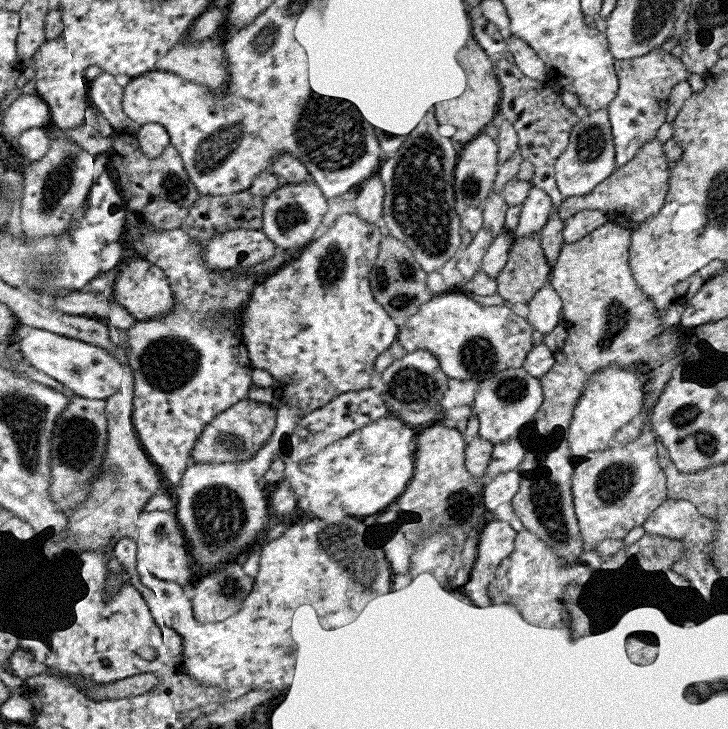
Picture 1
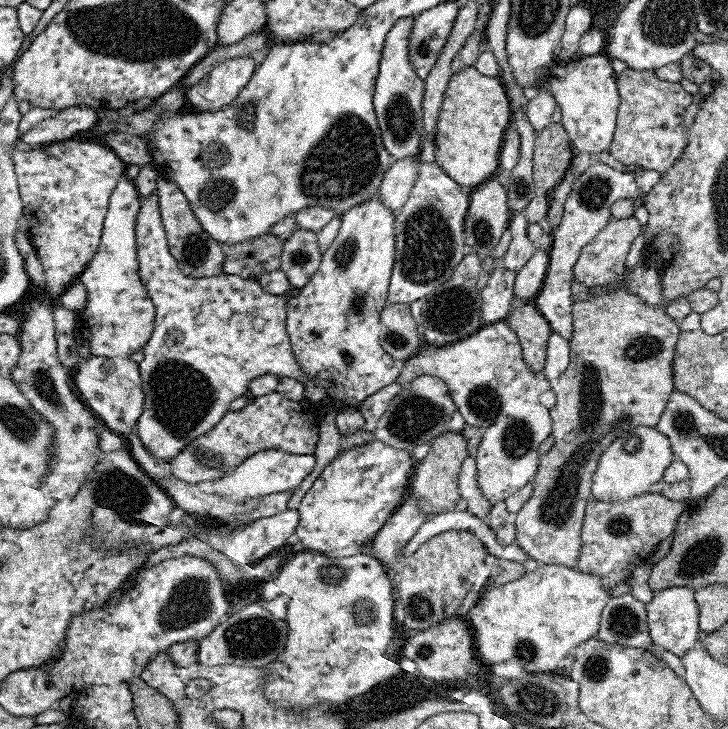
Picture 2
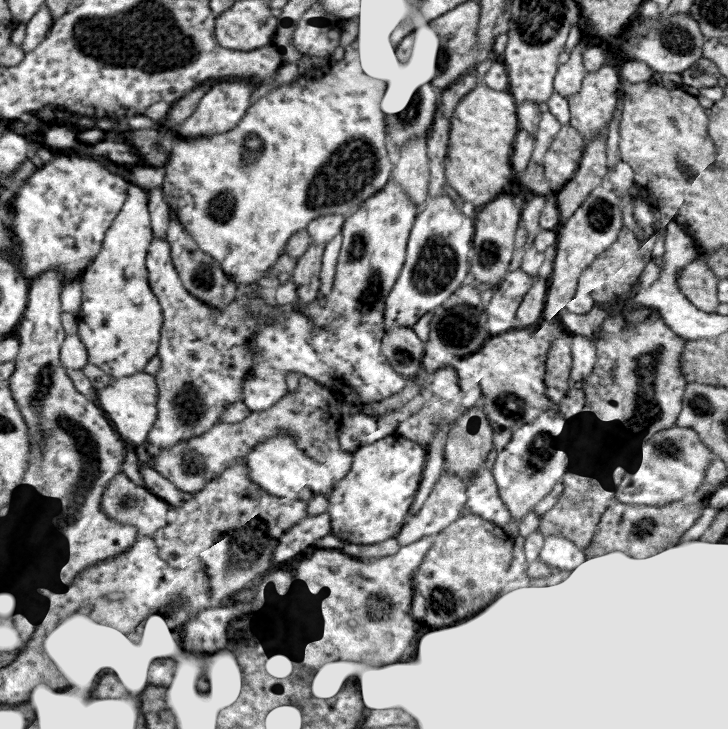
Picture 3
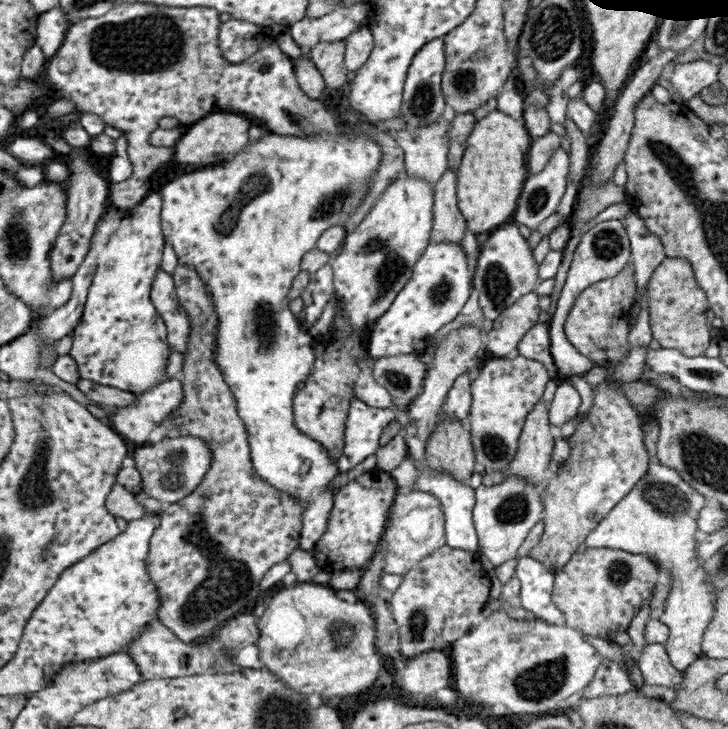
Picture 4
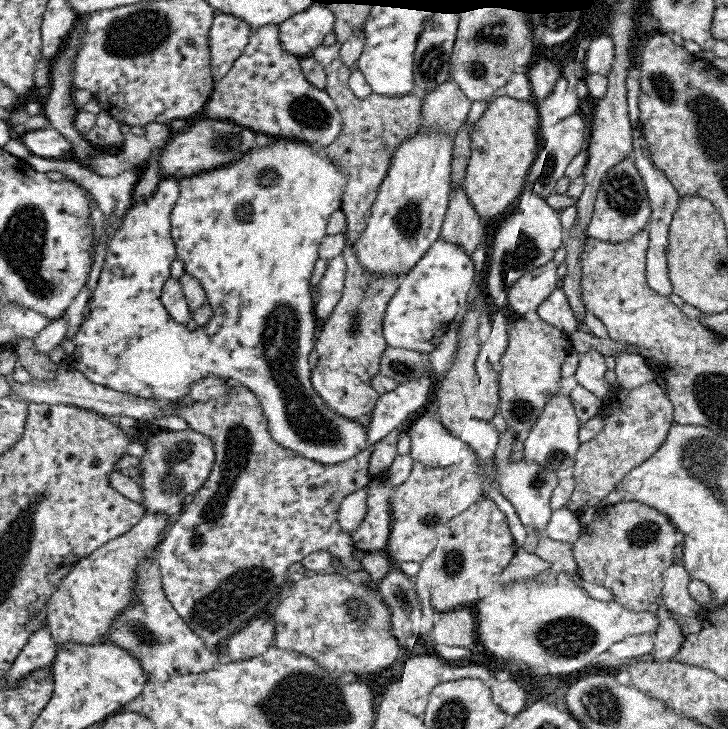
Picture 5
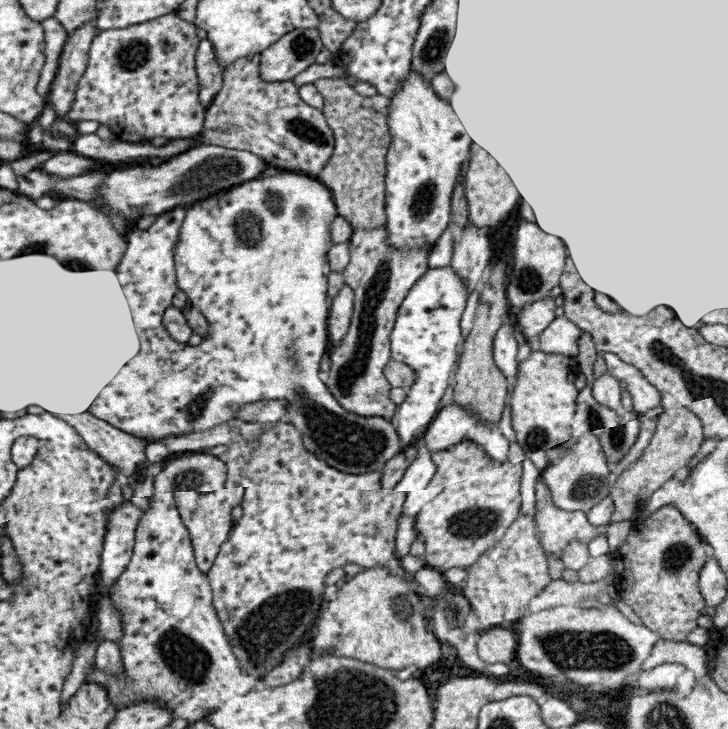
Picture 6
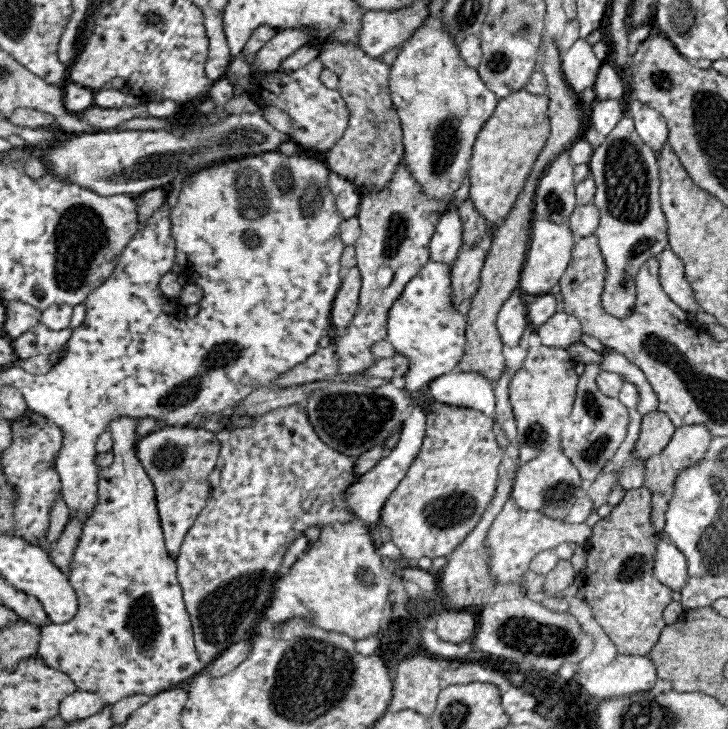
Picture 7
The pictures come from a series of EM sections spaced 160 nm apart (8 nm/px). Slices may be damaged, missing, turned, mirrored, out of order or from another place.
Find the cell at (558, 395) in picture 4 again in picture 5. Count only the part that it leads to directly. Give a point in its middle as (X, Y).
(589, 374)

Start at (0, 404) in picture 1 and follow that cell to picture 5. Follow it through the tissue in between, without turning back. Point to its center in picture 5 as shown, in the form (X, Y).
(9, 416)

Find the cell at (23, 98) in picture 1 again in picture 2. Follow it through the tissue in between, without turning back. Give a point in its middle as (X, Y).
(61, 128)

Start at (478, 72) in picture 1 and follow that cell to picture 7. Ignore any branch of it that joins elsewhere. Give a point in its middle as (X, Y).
(501, 163)

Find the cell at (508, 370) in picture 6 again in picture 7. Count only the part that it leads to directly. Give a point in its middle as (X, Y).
(513, 319)

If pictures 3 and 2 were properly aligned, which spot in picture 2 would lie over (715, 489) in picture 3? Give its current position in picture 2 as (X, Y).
(696, 491)

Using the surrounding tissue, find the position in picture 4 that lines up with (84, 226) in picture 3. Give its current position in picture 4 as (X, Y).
(85, 235)

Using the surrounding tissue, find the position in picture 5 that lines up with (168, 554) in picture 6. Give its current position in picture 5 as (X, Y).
(129, 533)

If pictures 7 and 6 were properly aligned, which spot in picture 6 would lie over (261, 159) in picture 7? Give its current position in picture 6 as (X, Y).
(255, 188)

